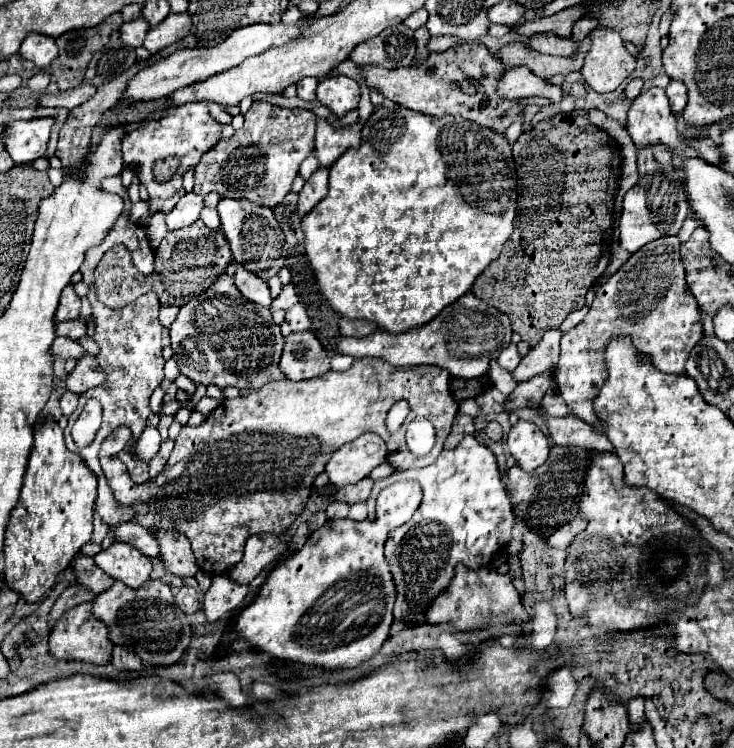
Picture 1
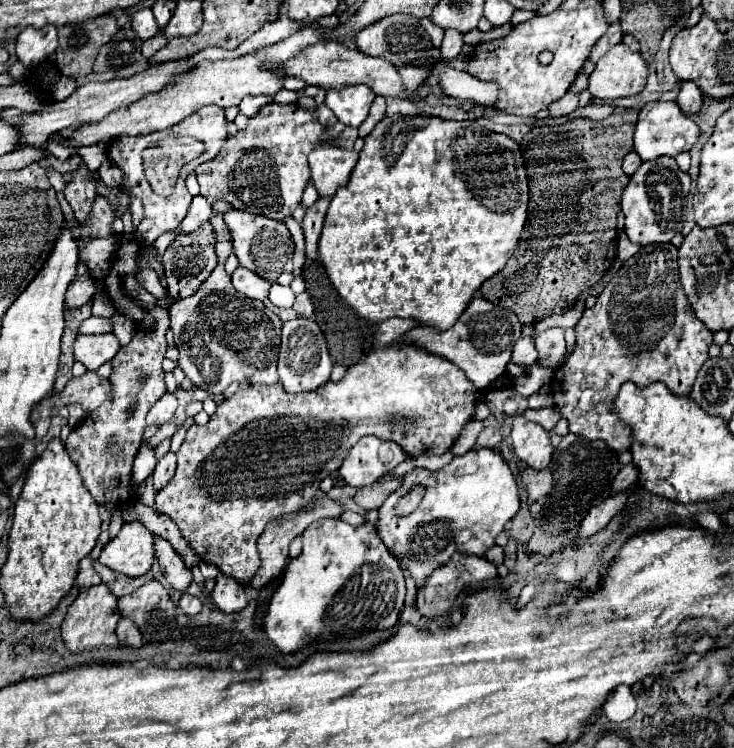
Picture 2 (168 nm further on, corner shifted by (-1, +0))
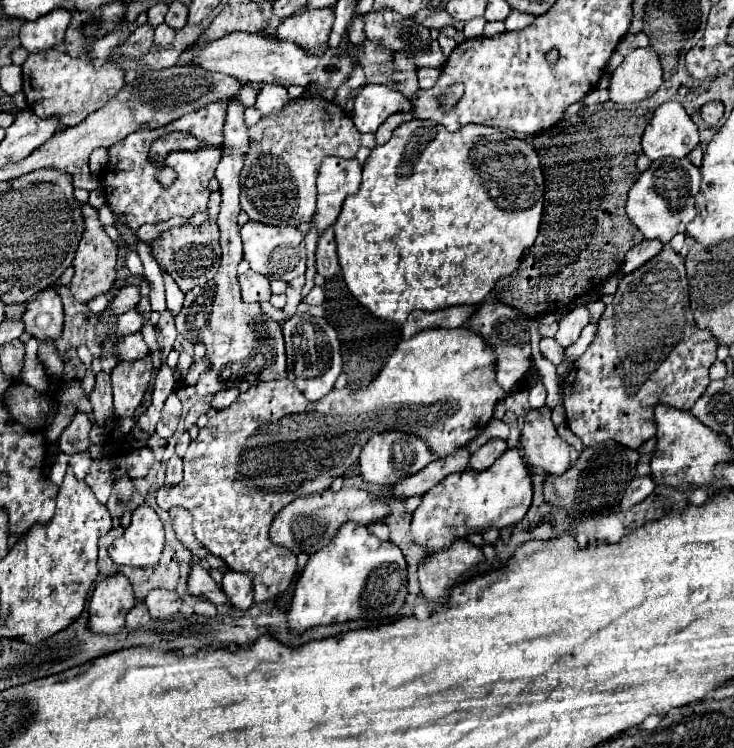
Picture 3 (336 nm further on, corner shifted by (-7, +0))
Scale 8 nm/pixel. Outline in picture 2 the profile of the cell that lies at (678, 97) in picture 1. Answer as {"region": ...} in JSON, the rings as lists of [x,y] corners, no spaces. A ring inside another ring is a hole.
{"region":[[[682,81],[676,103],[684,113],[698,113],[702,105],[702,93],[692,81]]]}

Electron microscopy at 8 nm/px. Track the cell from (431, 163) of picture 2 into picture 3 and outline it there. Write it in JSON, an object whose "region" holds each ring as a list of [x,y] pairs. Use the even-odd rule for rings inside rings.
{"region":[[[412,119],[412,121],[396,127],[392,133],[392,139],[386,145],[378,145],[376,149],[372,149],[372,153],[364,165],[364,171],[362,171],[360,191],[346,197],[346,201],[344,201],[342,213],[334,225],[344,281],[348,285],[350,293],[368,311],[372,311],[380,319],[396,321],[396,323],[404,323],[412,309],[438,311],[438,309],[464,305],[464,303],[480,305],[480,303],[484,303],[486,295],[494,289],[494,283],[500,277],[506,277],[512,271],[516,271],[526,249],[530,249],[534,245],[534,241],[538,237],[538,229],[540,229],[542,209],[544,209],[544,175],[542,175],[540,159],[538,159],[532,143],[528,143],[524,139],[514,139],[496,127],[466,125],[466,127],[458,129],[456,133],[448,133],[444,127],[428,127],[426,121]]]}

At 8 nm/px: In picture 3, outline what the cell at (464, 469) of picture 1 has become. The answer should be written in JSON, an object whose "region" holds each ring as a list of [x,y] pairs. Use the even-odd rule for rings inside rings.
{"region":[[[508,449],[484,473],[452,473],[440,485],[432,487],[424,497],[412,519],[414,541],[428,551],[442,549],[456,539],[470,533],[480,533],[488,527],[508,527],[522,521],[532,501],[532,479],[518,449]]]}

